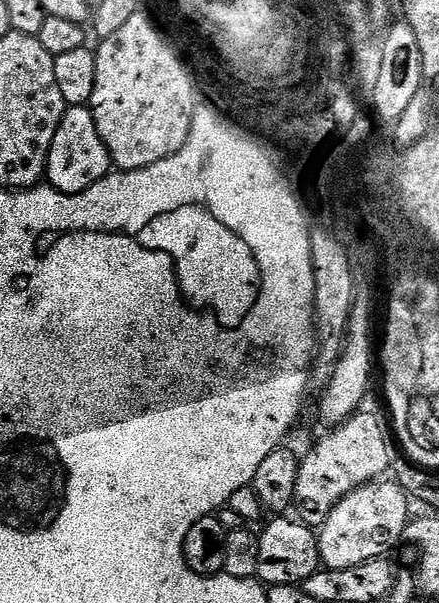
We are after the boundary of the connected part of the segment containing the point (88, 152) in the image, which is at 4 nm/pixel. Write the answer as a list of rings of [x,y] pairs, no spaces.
[[[90,106],[68,107],[47,154],[46,182],[61,193],[76,195],[104,179],[112,170],[111,154],[105,141],[101,141],[101,133],[97,133]]]

